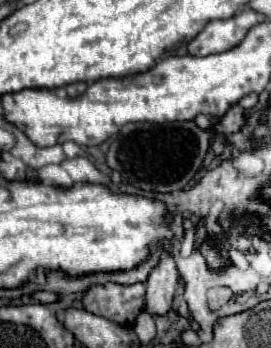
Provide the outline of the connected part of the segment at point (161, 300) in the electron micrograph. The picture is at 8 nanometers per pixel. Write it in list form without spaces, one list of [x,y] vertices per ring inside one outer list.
[[[162,254],[160,264],[148,276],[146,282],[146,306],[144,310],[152,316],[164,316],[172,310],[172,296],[178,286],[178,270],[170,254]]]

